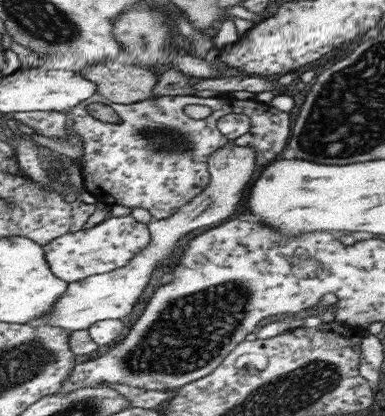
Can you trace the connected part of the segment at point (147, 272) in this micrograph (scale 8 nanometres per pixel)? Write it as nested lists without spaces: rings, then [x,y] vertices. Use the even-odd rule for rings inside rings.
[[[229,142],[225,147],[215,151],[208,161],[211,174],[209,187],[192,202],[182,206],[182,208],[179,209],[179,212],[176,212],[173,216],[170,216],[165,220],[153,220],[153,222],[149,223],[147,226],[152,239],[150,246],[143,250],[143,252],[140,252],[136,258],[123,268],[118,268],[117,270],[105,274],[97,274],[95,276],[90,276],[85,280],[70,283],[66,290],[67,294],[55,304],[55,308],[52,308],[52,311],[48,315],[42,316],[39,318],[39,321],[35,323],[38,325],[60,326],[61,328],[72,332],[90,329],[94,323],[99,323],[105,320],[121,320],[121,318],[129,316],[129,314],[135,310],[133,306],[139,302],[143,290],[149,286],[149,282],[151,282],[151,278],[153,278],[153,270],[155,270],[159,264],[161,264],[162,268],[162,264],[165,264],[165,262],[169,260],[169,254],[171,254],[171,256],[175,254],[175,248],[179,246],[179,242],[181,242],[183,238],[187,238],[189,234],[195,236],[195,232],[201,233],[201,230],[213,230],[215,226],[219,227],[225,220],[233,218],[233,216],[243,208],[241,198],[247,196],[249,186],[245,185],[247,182],[251,182],[251,178],[253,178],[253,174],[255,174],[255,168],[259,165],[258,157],[259,152],[255,149],[245,145],[237,145],[234,144],[234,142]]]

